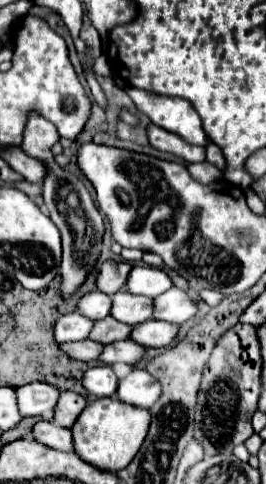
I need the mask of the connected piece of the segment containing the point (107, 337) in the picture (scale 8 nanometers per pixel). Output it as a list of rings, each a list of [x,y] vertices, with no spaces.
[[[106,317],[102,321],[96,321],[94,331],[90,333],[90,339],[108,345],[108,343],[114,343],[114,341],[120,341],[120,339],[130,339],[132,329],[134,329],[132,325],[120,323],[114,317]]]

